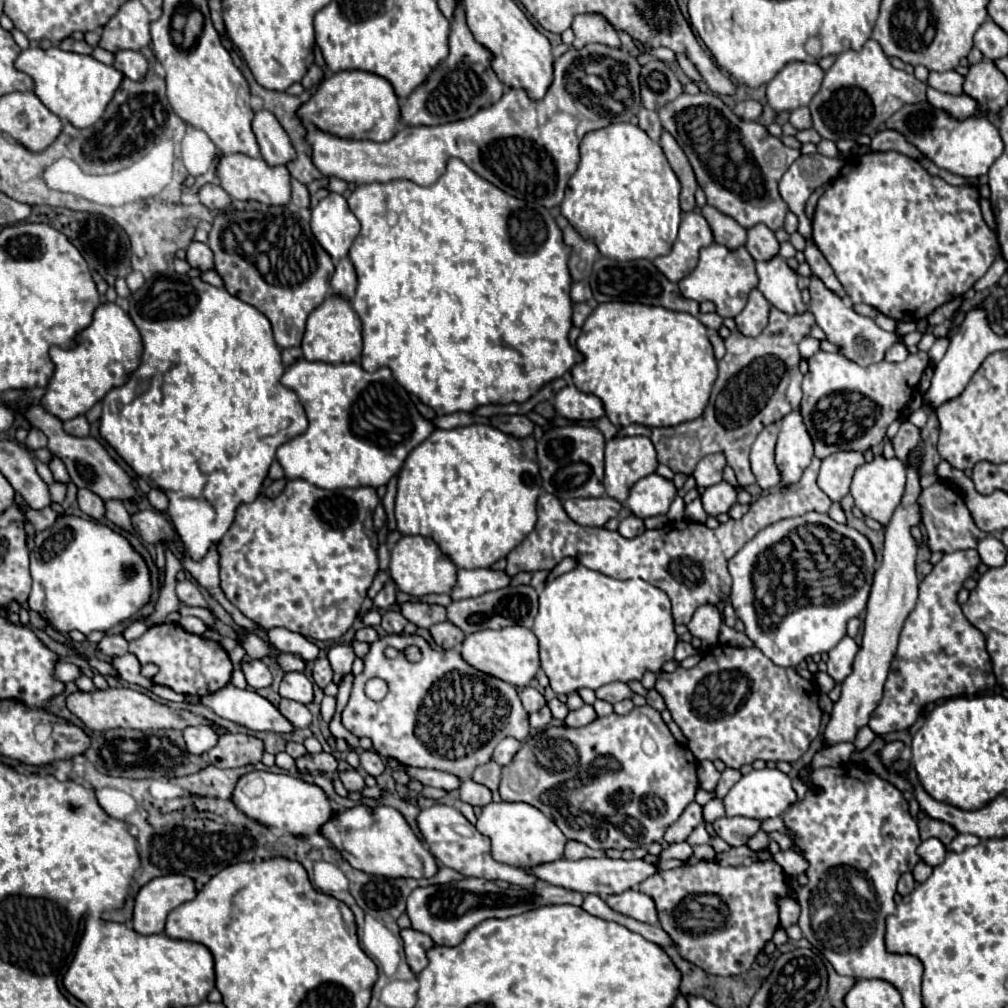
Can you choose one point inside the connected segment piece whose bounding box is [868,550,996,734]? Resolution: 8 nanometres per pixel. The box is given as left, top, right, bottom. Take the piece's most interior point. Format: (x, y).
(939, 655)

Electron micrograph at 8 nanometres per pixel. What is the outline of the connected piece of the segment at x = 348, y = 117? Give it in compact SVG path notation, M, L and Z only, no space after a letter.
M346 70L326 78L318 86L310 102L306 102L298 110L298 116L304 124L314 124L318 130L330 132L340 138L386 142L396 134L400 106L396 92L386 78L362 70Z

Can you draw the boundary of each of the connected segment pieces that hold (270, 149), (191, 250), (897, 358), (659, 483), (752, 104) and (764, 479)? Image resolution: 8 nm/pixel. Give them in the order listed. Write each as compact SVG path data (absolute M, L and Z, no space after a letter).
M268 110L256 112L252 130L256 134L262 158L266 160L268 166L280 166L288 164L296 158L296 150L286 134L286 130L280 126L276 116Z
M192 240L190 246L188 246L188 258L186 258L186 260L188 260L188 264L190 264L192 268L198 268L198 270L202 270L202 272L214 268L212 250L210 250L210 246L204 244L204 242Z
M896 342L894 346L890 346L886 350L886 358L884 360L888 360L888 362L902 362L902 360L906 360L906 356L908 356L906 346L902 342Z
M650 474L630 488L630 494L626 498L626 510L630 510L636 518L650 518L666 514L674 498L674 484L658 474Z
M744 100L734 108L734 112L742 120L758 120L762 116L762 104L756 100Z
M770 424L758 434L758 438L750 450L752 472L762 490L770 490L770 488L778 486L778 482L780 482L780 472L774 464L776 438L778 438L778 424Z

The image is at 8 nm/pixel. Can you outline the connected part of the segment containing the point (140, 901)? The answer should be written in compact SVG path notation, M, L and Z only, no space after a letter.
M168 874L150 880L136 896L132 918L134 930L140 934L162 934L166 916L194 896L194 880L182 874Z

